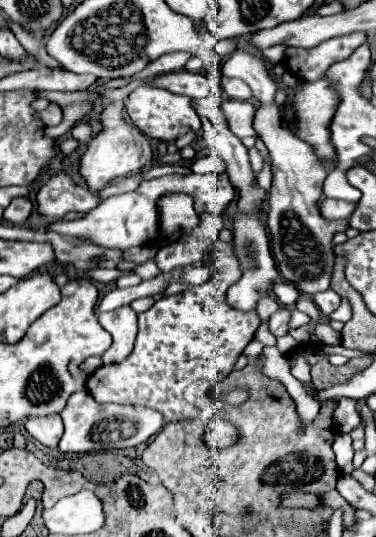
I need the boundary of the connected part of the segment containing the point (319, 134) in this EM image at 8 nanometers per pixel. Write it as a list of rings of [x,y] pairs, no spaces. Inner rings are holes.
[[[326,78],[310,84],[306,82],[296,90],[294,104],[296,104],[296,134],[314,146],[316,156],[322,160],[324,166],[334,164],[334,148],[330,144],[330,120],[334,116],[334,110],[338,106],[338,96],[328,86]]]

